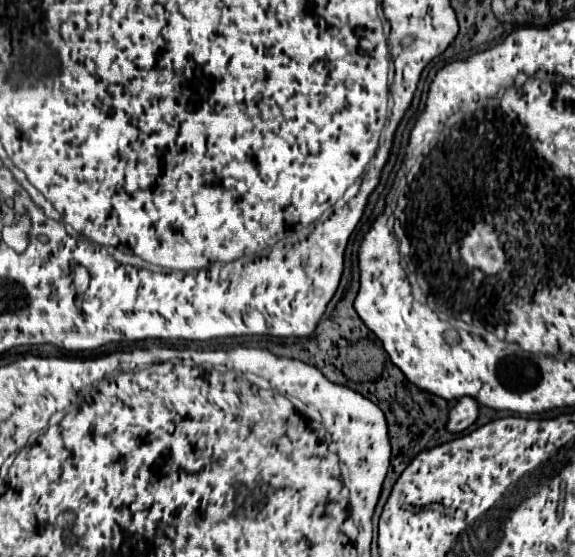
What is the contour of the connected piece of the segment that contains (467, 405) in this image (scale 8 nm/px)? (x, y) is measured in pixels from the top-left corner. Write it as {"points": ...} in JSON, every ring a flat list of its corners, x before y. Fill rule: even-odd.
{"points":[[460,398,458,404,450,410,450,418,448,418,448,430,450,432,462,432,466,430,470,424,476,422,478,418,478,402,476,398]]}

